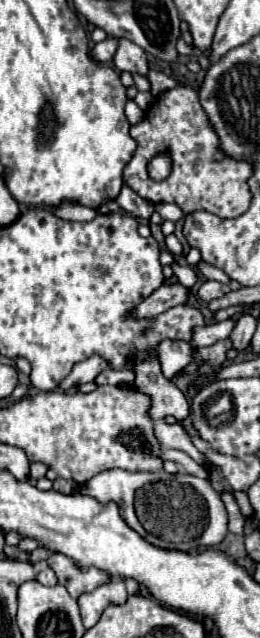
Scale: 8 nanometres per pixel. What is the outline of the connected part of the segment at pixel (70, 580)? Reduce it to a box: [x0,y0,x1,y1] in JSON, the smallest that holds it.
[47,554,109,598]

